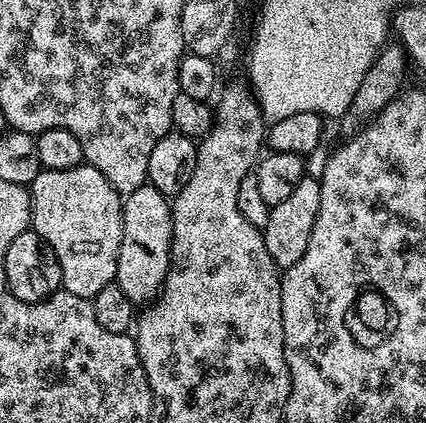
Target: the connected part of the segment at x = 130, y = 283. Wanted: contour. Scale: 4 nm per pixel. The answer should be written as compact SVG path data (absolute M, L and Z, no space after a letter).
M145 183L128 193L121 205L121 249L117 259L115 283L134 302L150 301L160 292L169 273L169 247L173 244L173 209L155 186Z

